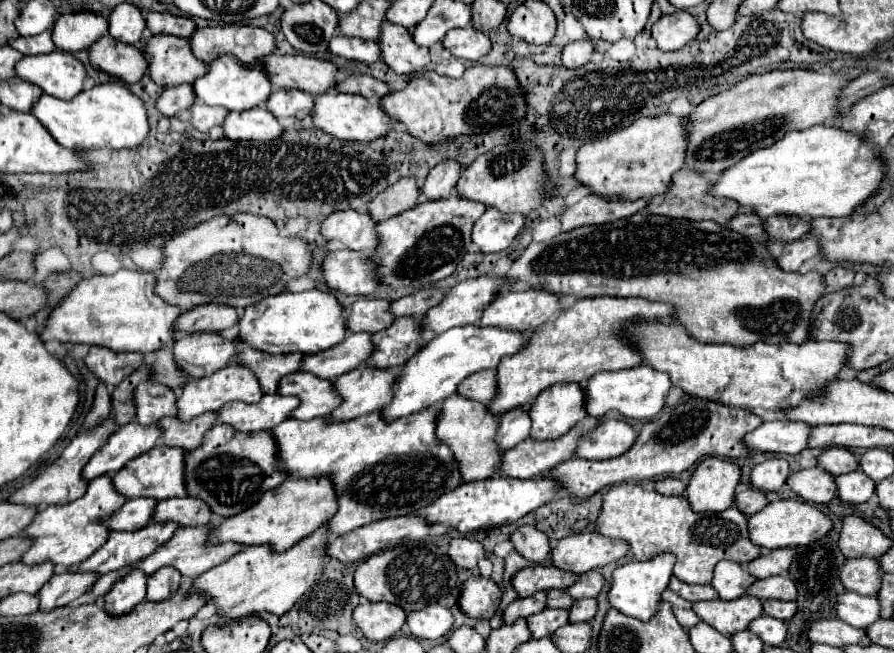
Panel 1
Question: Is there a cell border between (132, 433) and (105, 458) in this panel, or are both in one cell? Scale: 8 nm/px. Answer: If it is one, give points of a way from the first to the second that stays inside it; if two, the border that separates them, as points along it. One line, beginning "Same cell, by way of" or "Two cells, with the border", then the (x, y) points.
Same cell, by way of (105, 453)

